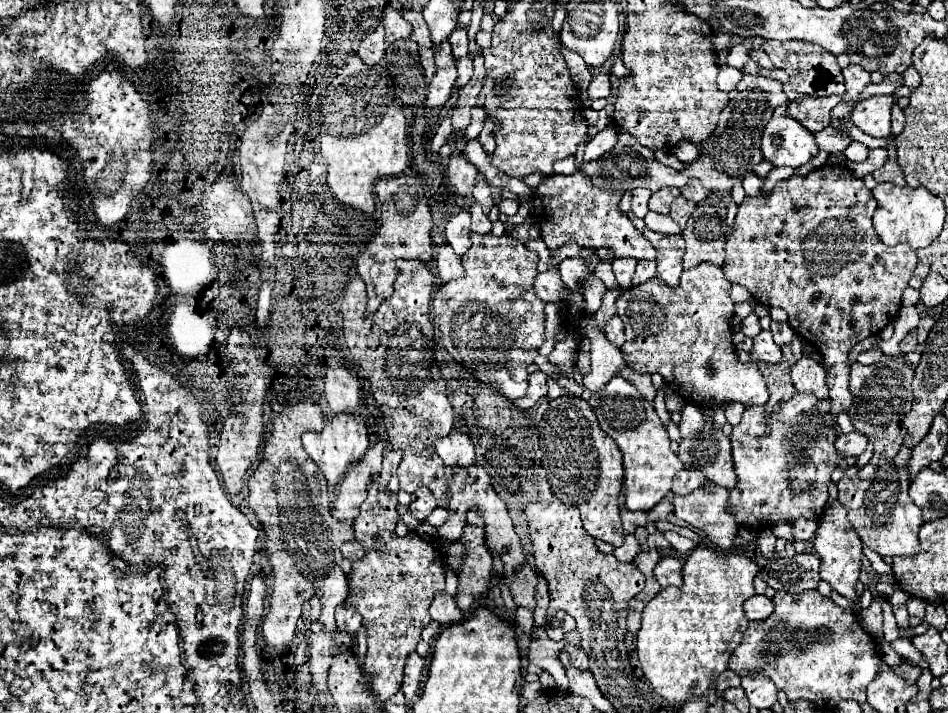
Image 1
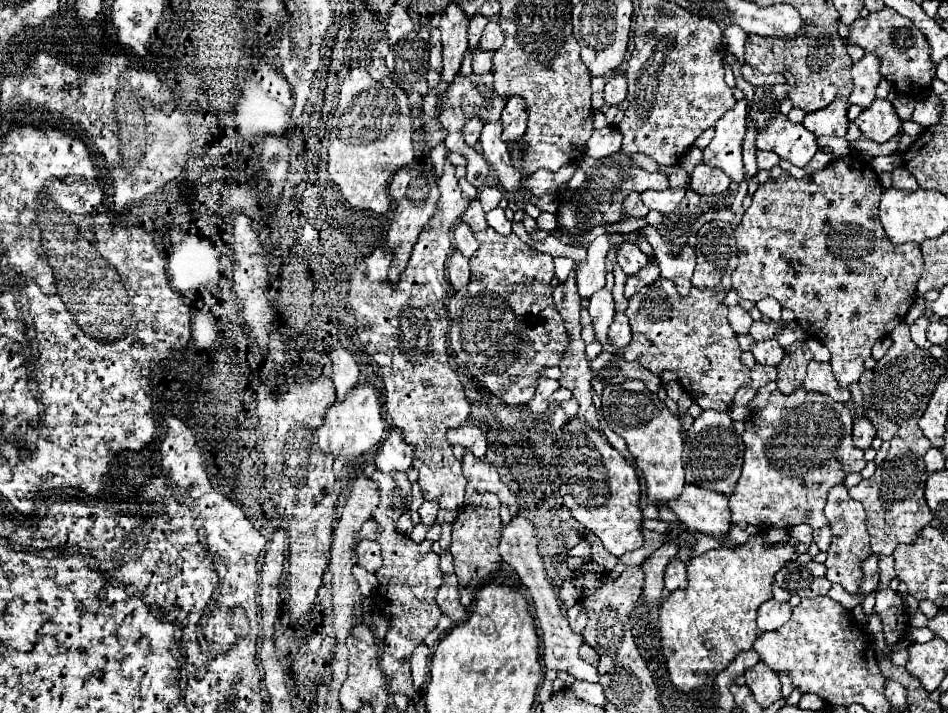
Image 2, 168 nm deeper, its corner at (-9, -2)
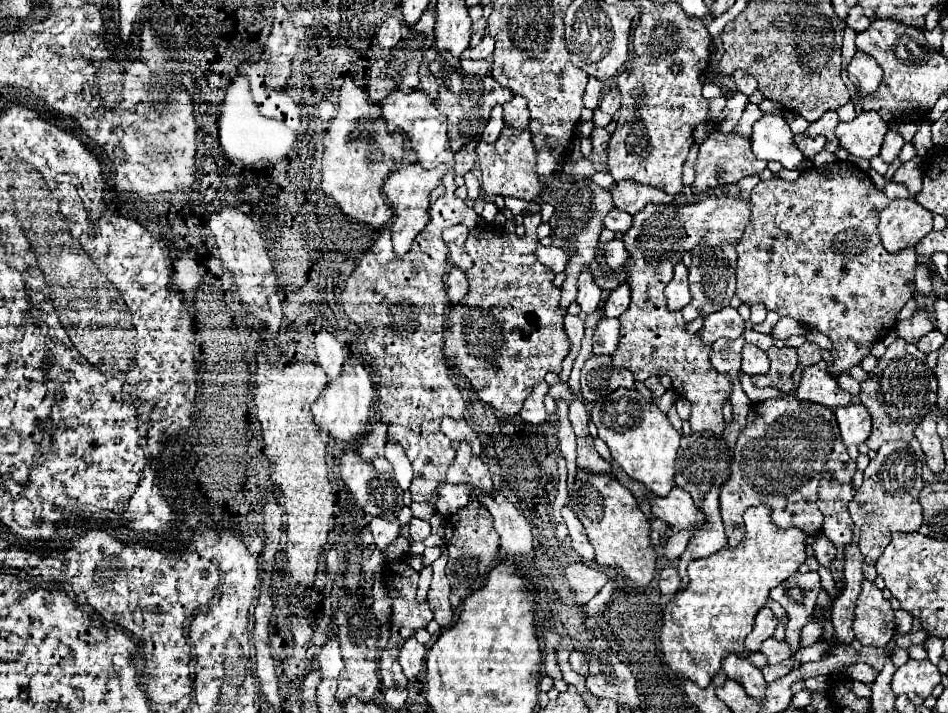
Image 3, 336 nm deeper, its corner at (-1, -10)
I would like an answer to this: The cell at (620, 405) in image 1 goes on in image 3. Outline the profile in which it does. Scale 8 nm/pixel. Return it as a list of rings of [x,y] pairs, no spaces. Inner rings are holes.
[[[617,388],[603,402],[593,406],[591,420],[599,428],[599,438],[609,446],[611,458],[623,466],[623,470],[633,480],[639,480],[657,496],[665,496],[673,488],[675,458],[681,442],[681,432],[673,428],[657,404],[645,400],[637,390]]]

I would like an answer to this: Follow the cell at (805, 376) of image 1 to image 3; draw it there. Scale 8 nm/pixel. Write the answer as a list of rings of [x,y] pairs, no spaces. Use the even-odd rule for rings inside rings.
[[[819,366],[803,368],[801,382],[799,382],[799,388],[795,390],[795,396],[799,400],[823,404],[831,410],[851,404],[851,394],[839,388],[837,380],[827,370],[821,370]]]

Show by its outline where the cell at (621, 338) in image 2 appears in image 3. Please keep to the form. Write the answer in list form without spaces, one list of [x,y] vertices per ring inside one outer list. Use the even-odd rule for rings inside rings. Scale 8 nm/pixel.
[[[601,318],[593,334],[593,354],[611,356],[619,342],[619,320]]]

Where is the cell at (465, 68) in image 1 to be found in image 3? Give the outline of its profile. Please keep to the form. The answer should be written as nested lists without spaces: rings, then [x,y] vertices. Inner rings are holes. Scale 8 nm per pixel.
[[[461,60],[461,68],[467,70],[469,74],[475,74],[475,76],[487,76],[489,74],[487,60]]]

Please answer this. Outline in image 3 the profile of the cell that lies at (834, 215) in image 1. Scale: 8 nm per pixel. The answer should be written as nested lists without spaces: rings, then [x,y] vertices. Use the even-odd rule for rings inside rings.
[[[831,162],[831,164],[825,164],[821,168],[817,166],[811,166],[807,168],[799,180],[795,182],[785,182],[785,180],[779,180],[779,178],[773,178],[773,180],[763,180],[759,182],[753,190],[751,190],[751,222],[749,226],[745,228],[745,234],[743,238],[739,240],[737,244],[737,256],[739,256],[739,262],[737,262],[737,296],[741,298],[741,302],[747,302],[747,304],[755,304],[755,302],[761,302],[767,306],[767,310],[773,310],[777,312],[779,316],[791,316],[791,318],[797,318],[799,322],[803,324],[813,324],[817,326],[819,332],[827,334],[829,340],[833,342],[835,350],[831,352],[833,356],[833,364],[831,364],[831,372],[833,374],[841,374],[845,372],[847,368],[853,368],[857,366],[869,352],[871,352],[871,344],[875,340],[881,340],[889,330],[893,330],[895,326],[895,316],[899,314],[899,310],[907,304],[909,298],[915,296],[915,248],[909,246],[905,250],[899,250],[895,254],[887,252],[883,246],[881,246],[881,238],[879,238],[879,232],[877,232],[877,218],[879,218],[879,210],[885,208],[889,204],[889,198],[883,194],[881,188],[877,188],[873,184],[873,180],[869,178],[867,172],[859,170],[855,164],[849,164],[849,162]]]

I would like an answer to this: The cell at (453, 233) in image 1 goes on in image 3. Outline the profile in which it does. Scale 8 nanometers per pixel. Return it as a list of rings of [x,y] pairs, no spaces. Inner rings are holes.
[[[449,244],[449,256],[451,256],[451,262],[463,272],[467,272],[473,266],[473,260],[469,258],[469,254],[463,248],[455,246],[455,244]]]

